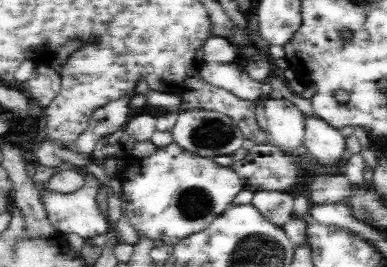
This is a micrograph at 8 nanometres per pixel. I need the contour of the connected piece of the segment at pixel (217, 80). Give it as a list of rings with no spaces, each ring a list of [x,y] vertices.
[[[236,63],[202,65],[200,77],[206,83],[210,83],[210,87],[224,89],[242,101],[254,101],[256,103],[260,99],[266,99],[266,95],[268,95],[268,87],[250,79],[244,71],[238,69]]]

